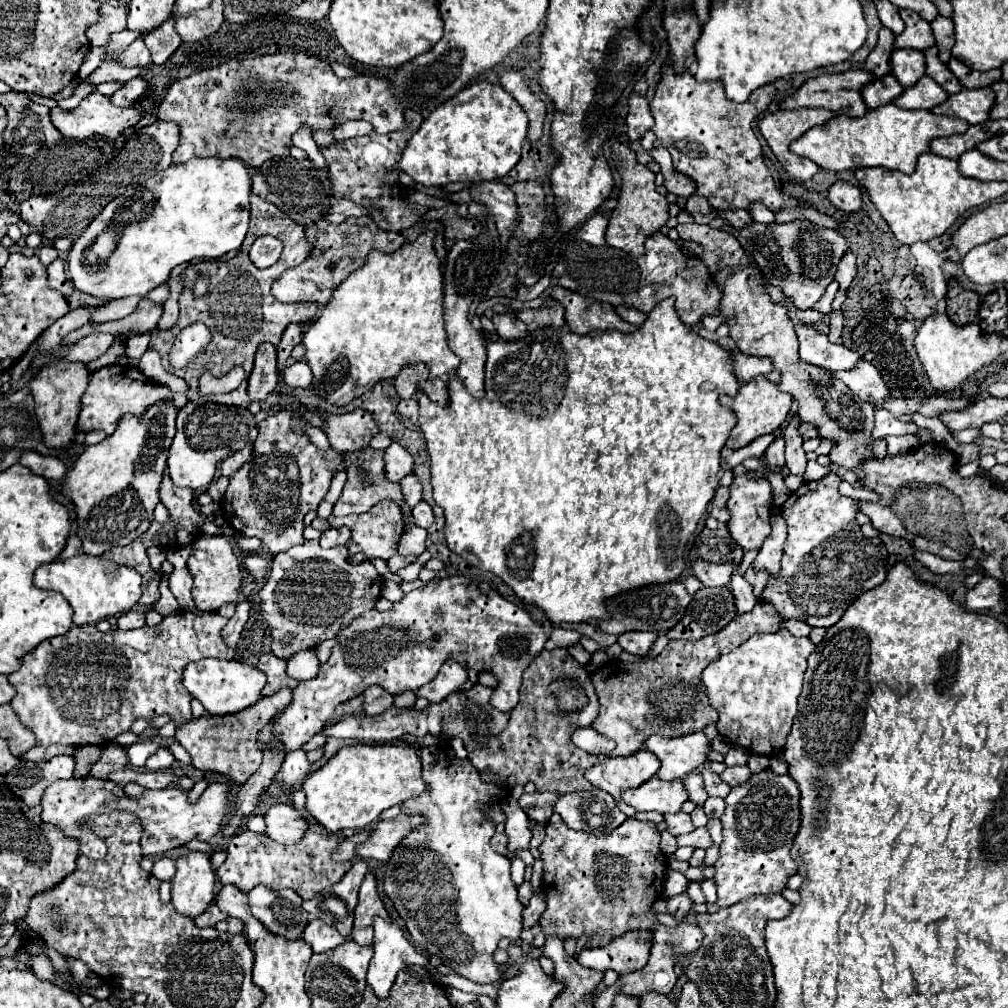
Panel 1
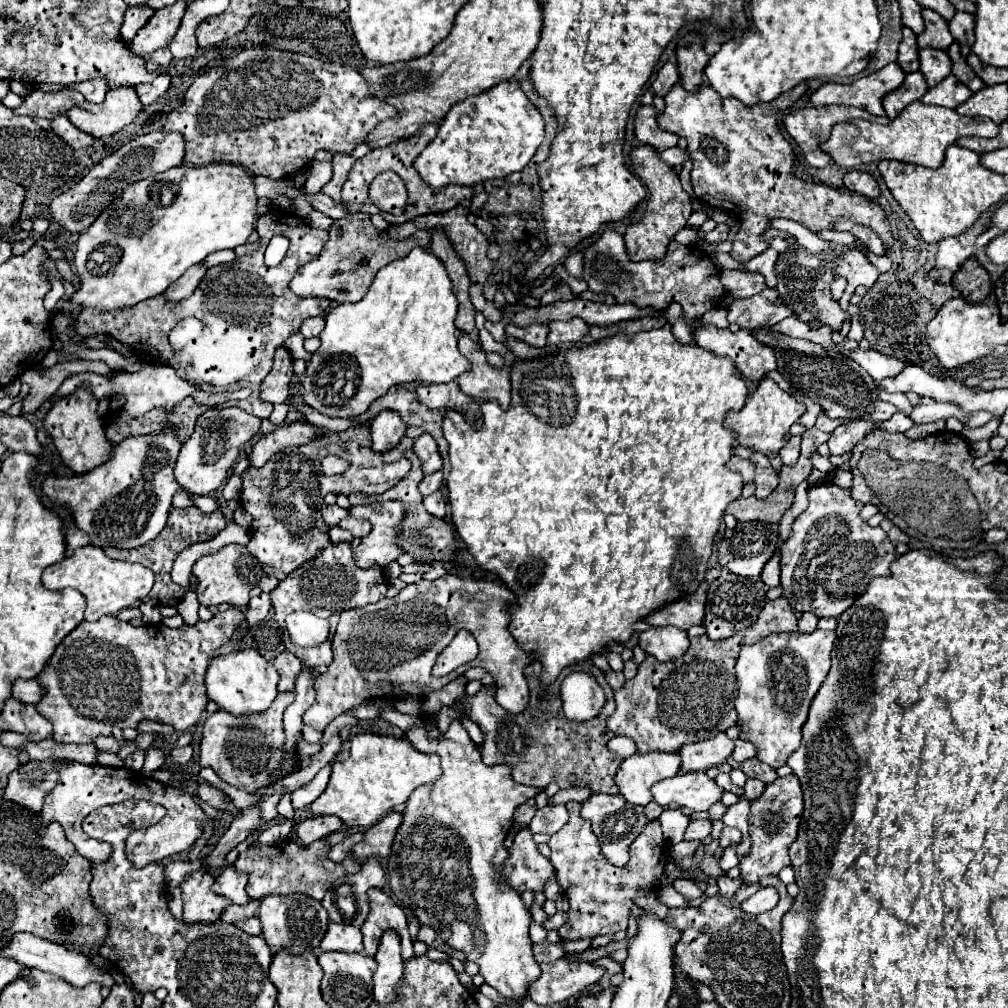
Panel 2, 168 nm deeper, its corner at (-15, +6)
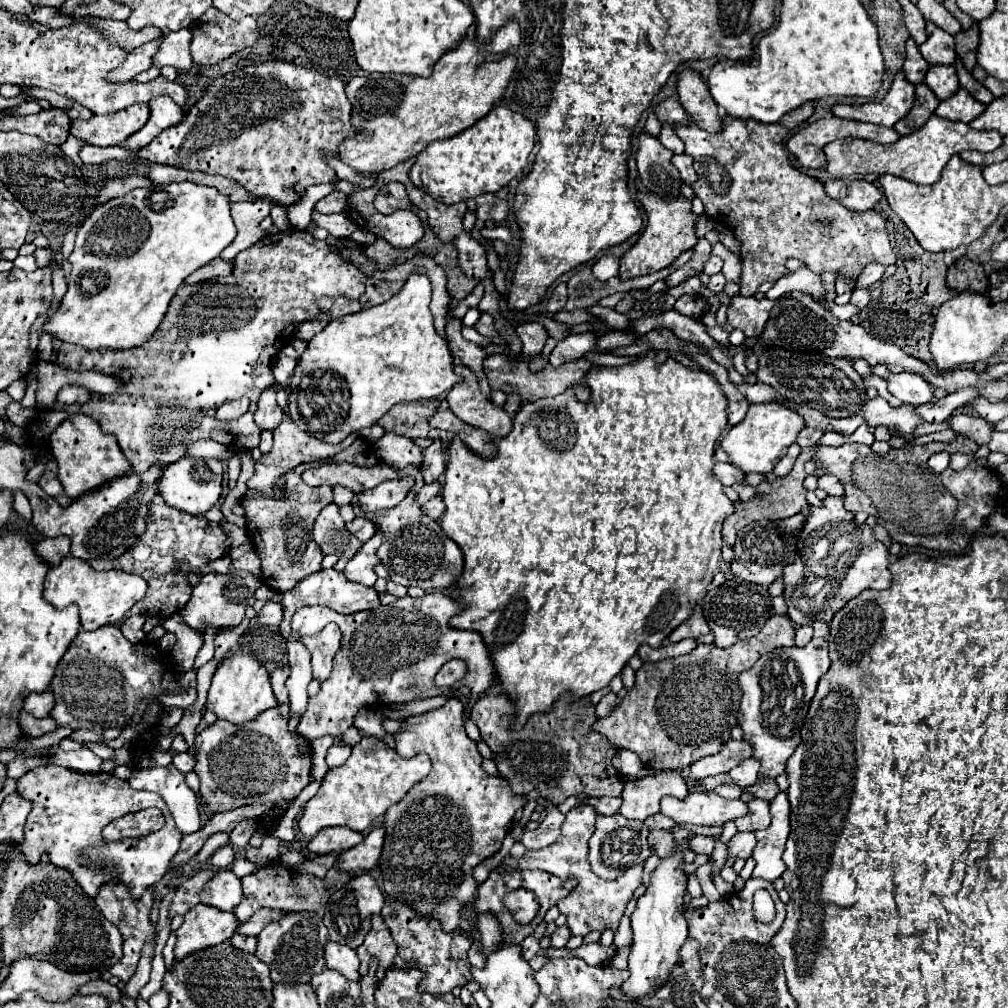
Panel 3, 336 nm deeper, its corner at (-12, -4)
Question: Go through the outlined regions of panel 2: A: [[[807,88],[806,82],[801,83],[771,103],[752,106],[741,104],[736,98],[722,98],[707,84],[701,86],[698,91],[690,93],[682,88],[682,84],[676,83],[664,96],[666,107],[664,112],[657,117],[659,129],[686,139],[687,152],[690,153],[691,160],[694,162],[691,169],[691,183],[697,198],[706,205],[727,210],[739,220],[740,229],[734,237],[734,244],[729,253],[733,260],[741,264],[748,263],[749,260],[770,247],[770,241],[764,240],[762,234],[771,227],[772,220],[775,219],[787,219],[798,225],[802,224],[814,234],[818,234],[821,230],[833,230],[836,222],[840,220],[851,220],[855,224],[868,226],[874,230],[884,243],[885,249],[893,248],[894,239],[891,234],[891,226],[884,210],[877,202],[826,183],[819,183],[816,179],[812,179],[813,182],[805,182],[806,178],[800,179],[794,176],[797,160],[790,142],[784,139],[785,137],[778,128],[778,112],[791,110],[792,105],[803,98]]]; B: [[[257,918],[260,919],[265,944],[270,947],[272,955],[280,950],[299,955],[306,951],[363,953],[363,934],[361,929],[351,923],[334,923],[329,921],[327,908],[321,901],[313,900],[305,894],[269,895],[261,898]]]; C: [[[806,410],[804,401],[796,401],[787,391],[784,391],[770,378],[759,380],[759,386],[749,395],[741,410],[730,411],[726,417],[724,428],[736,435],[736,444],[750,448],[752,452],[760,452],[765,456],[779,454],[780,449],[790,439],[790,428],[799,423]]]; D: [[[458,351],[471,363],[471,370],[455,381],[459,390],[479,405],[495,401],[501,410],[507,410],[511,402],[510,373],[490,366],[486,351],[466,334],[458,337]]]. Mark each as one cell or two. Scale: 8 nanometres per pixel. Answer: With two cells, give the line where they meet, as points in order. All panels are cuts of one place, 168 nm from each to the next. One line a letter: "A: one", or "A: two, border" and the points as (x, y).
A: one
B: two, border (329, 921), (320, 941), (319, 951)
C: one
D: one

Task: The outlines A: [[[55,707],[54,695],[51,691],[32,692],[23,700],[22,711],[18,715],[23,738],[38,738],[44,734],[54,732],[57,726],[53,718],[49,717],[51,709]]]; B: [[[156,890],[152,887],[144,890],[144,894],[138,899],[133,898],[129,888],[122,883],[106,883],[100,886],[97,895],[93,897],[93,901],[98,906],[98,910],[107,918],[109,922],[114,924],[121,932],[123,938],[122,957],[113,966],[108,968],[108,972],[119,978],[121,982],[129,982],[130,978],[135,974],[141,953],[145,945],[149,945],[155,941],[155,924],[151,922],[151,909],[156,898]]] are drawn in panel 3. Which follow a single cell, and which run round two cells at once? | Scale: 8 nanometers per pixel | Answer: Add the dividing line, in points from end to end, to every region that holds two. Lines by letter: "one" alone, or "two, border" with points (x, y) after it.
A: two, border (22, 711), (31, 713), (37, 718), (48, 716)
B: one

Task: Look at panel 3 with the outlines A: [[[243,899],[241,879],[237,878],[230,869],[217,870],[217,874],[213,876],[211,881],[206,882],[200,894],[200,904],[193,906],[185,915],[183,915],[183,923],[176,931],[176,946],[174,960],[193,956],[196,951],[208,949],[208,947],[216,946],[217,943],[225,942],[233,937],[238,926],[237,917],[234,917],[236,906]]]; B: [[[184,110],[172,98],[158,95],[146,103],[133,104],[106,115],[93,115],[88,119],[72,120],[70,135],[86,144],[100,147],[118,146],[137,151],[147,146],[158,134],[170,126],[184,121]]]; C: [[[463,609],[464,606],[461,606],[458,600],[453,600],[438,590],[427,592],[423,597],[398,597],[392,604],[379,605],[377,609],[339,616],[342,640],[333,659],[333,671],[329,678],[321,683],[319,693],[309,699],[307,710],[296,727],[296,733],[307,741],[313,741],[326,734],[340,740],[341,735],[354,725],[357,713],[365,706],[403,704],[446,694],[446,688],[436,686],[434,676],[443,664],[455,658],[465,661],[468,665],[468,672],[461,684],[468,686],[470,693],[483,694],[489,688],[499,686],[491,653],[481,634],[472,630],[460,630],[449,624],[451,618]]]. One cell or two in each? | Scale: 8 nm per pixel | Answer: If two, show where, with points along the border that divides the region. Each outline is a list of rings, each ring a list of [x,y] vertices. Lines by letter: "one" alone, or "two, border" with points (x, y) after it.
A: two, border (200, 903), (217, 907), (233, 912)
B: two, border (146, 102), (149, 109), (146, 121), (121, 144)
C: one

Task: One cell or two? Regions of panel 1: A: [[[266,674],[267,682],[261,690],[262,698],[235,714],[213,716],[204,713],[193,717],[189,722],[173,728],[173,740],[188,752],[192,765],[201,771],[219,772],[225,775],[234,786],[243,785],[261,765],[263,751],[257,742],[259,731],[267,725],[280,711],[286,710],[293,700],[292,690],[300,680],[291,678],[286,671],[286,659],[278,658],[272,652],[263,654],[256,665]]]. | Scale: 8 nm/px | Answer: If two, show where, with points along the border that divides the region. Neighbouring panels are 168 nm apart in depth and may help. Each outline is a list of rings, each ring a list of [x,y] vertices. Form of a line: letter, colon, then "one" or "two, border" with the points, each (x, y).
A: two, border (291, 690), (288, 687), (281, 687), (274, 693), (262, 697)

